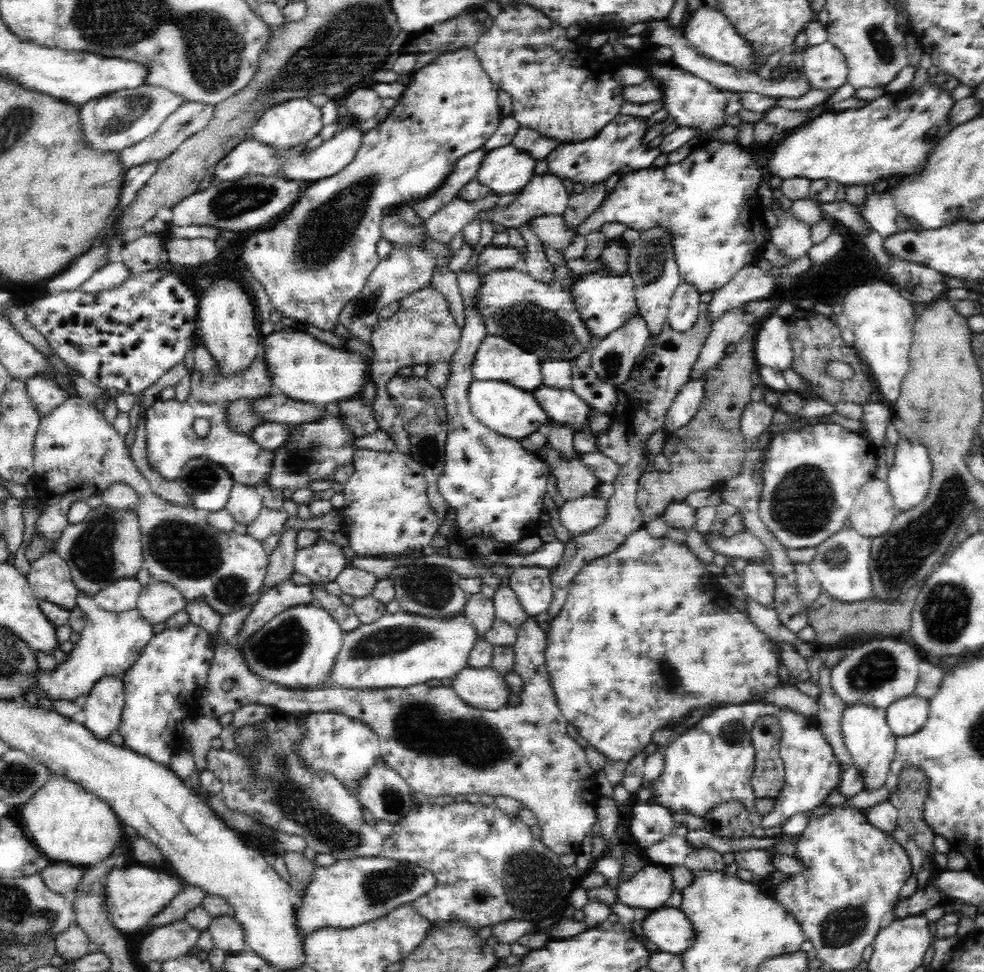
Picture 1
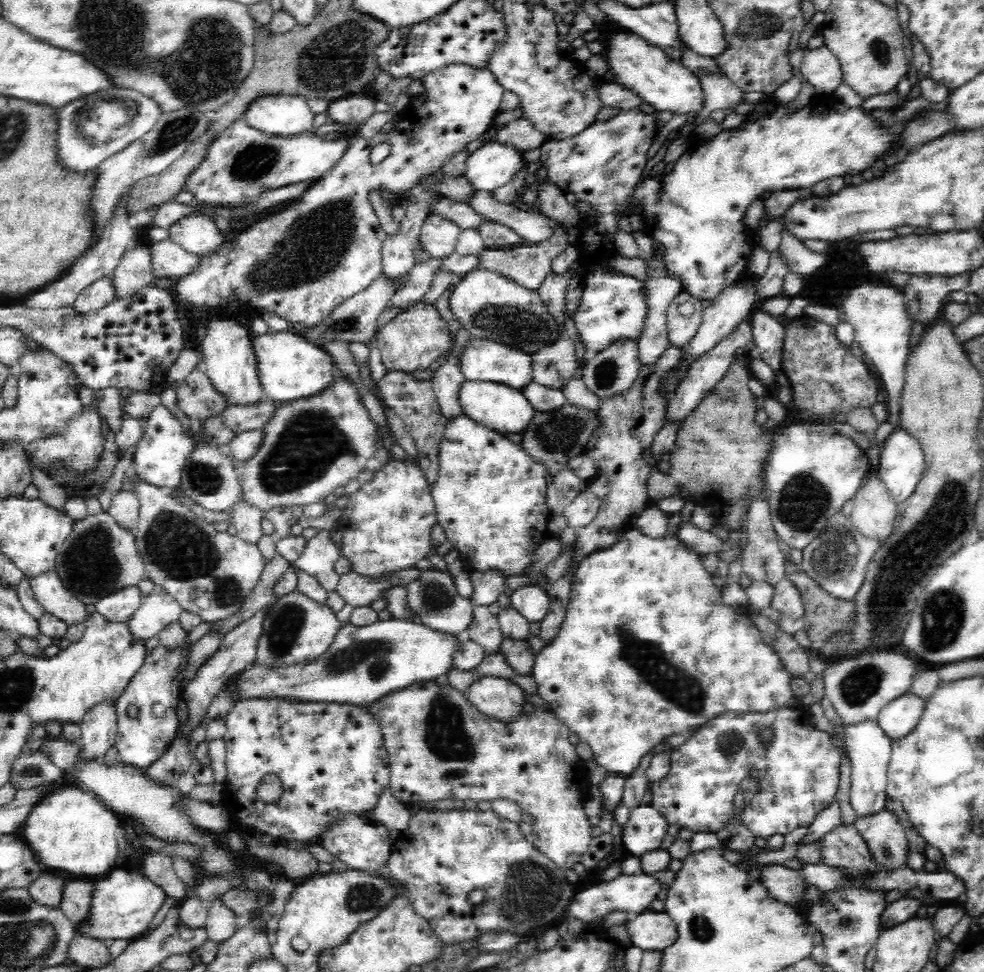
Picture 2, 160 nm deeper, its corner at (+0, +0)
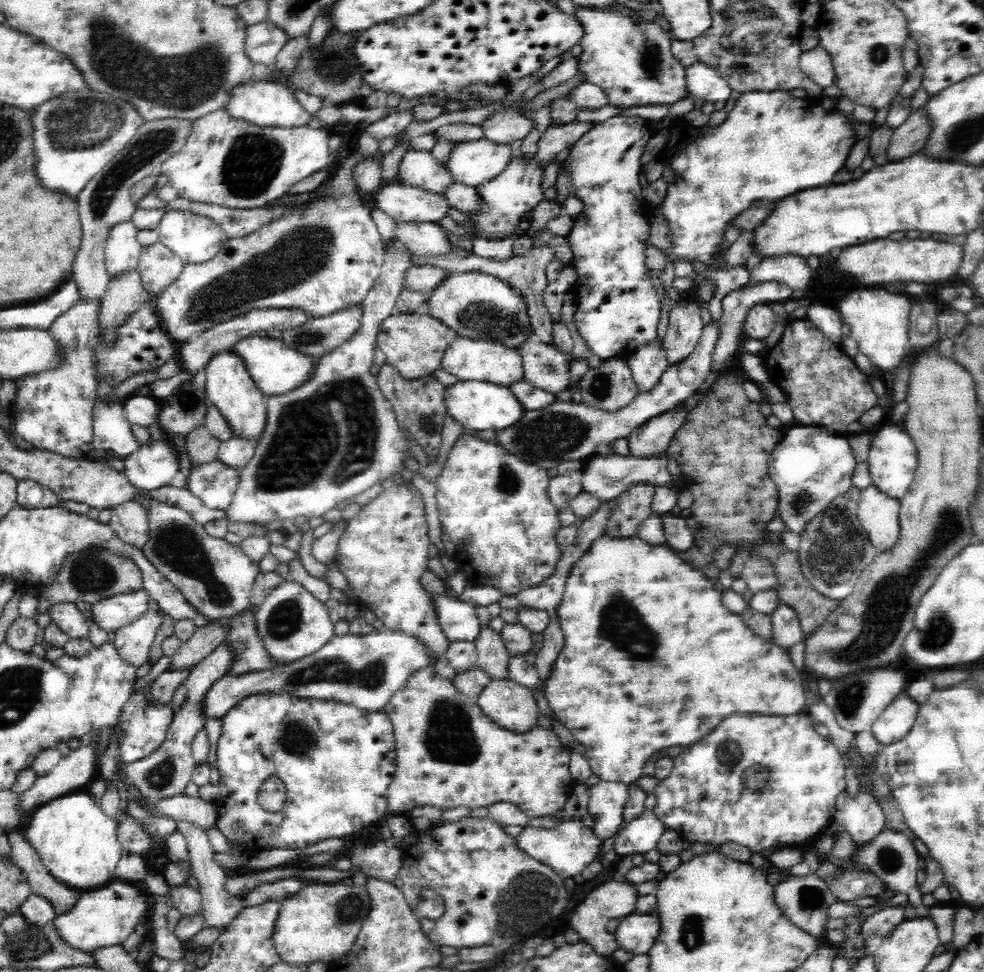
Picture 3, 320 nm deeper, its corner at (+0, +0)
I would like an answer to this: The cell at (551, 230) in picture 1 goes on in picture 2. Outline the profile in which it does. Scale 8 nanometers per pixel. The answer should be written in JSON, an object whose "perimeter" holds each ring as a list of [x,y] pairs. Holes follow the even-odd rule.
{"perimeter":[[[474,190],[466,203],[488,221],[502,224],[516,232],[525,244],[536,244],[549,239],[556,230],[557,221],[542,213],[524,211],[515,204],[498,202],[493,191]]]}

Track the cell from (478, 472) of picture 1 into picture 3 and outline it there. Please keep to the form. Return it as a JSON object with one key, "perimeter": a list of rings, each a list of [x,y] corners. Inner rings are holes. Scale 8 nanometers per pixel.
{"perimeter":[[[470,433],[460,435],[453,443],[434,484],[441,524],[456,549],[454,560],[470,583],[492,586],[500,590],[502,596],[515,597],[519,592],[542,584],[556,572],[565,549],[558,545],[557,535],[564,526],[559,518],[560,510],[556,509],[548,495],[551,478],[547,472],[544,467],[508,454],[499,444],[484,442]]]}

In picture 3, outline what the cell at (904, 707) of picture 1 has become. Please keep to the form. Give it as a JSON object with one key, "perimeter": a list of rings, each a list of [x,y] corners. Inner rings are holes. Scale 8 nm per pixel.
{"perimeter":[[[908,695],[896,697],[871,724],[876,741],[883,747],[904,738],[916,720],[918,708]]]}

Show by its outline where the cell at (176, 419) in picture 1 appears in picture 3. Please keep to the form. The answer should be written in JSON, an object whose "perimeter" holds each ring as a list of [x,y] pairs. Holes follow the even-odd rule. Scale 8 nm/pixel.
{"perimeter":[[[162,438],[160,442],[152,440],[146,446],[142,444],[132,454],[123,458],[123,461],[124,469],[121,472],[126,475],[130,485],[141,492],[149,492],[163,488],[164,484],[168,484],[176,476],[179,453],[174,450],[174,444],[170,446],[170,442],[166,438]]]}

